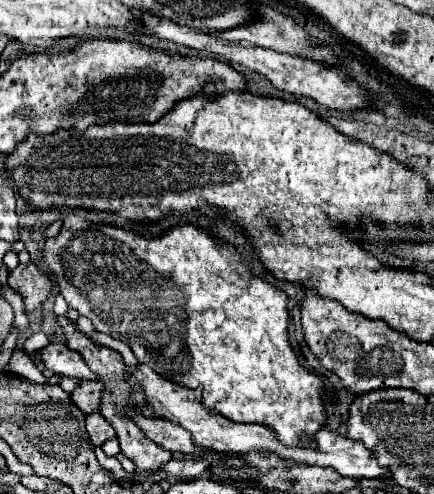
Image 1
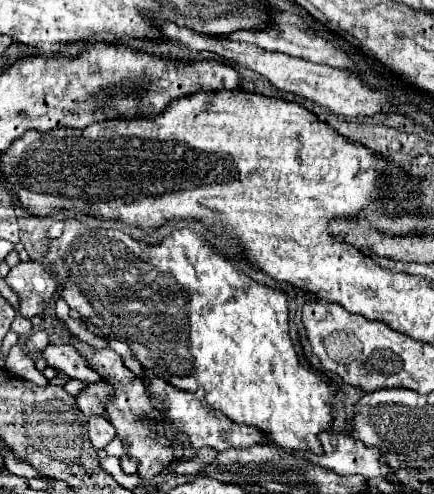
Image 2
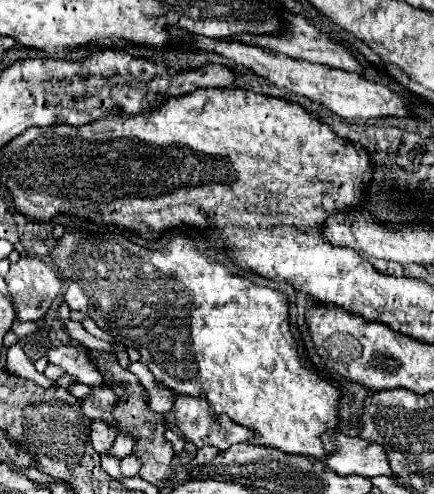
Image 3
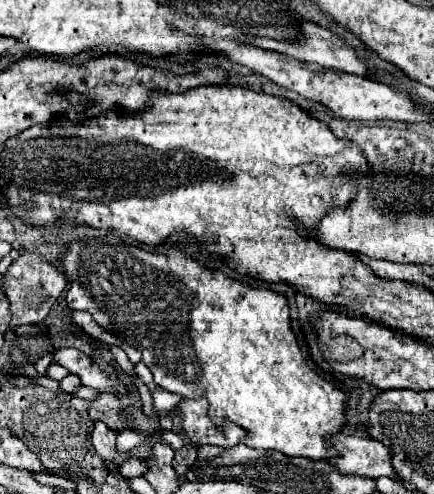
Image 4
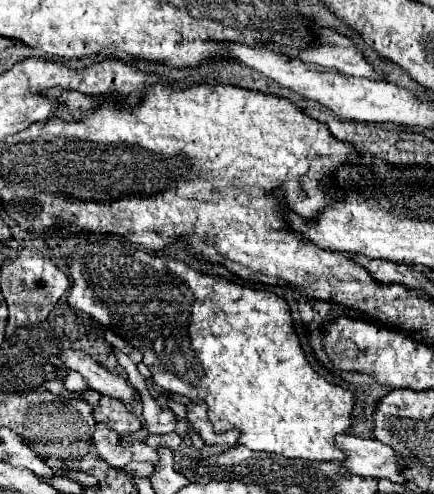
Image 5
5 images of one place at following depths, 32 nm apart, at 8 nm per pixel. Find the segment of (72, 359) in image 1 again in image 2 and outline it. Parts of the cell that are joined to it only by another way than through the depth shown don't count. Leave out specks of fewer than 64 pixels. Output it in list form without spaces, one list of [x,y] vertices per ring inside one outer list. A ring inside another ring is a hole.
[[[48,344],[42,352],[42,358],[46,360],[46,364],[70,378],[82,380],[82,382],[98,382],[100,376],[86,364],[84,356],[78,354],[72,346],[56,346],[56,344]]]

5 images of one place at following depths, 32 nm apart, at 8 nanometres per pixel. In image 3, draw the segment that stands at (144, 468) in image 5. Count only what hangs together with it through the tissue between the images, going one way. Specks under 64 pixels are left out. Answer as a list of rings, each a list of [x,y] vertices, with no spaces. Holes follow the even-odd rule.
[[[134,455],[126,456],[120,460],[120,469],[124,476],[132,477],[138,475],[140,467],[141,462]]]

